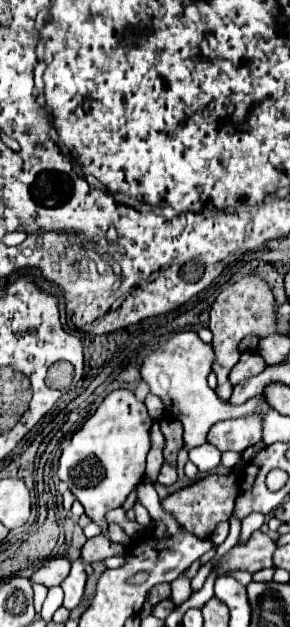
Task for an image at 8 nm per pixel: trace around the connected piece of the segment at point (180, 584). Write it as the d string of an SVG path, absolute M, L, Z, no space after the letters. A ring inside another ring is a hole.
M179 577L179 579L175 579L175 581L171 583L171 597L169 597L169 599L171 599L175 605L181 605L183 601L187 601L189 595L191 595L189 579Z

